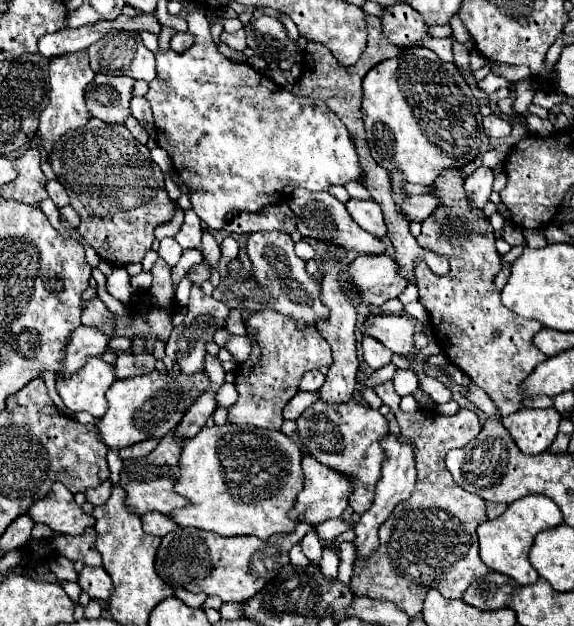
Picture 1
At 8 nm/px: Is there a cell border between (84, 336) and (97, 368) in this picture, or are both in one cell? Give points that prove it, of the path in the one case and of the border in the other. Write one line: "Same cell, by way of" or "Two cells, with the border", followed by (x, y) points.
Two cells, with the border (58, 376), (70, 377), (72, 374), (74, 374), (74, 372), (78, 372), (80, 368), (83, 368), (86, 365), (88, 358), (101, 357)

